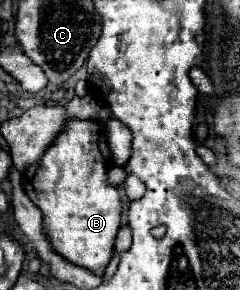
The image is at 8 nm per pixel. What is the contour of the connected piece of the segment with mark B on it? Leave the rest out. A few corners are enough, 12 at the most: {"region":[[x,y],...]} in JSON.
{"region":[[71,117],[23,171],[53,251],[111,261],[121,193],[105,123]]}

